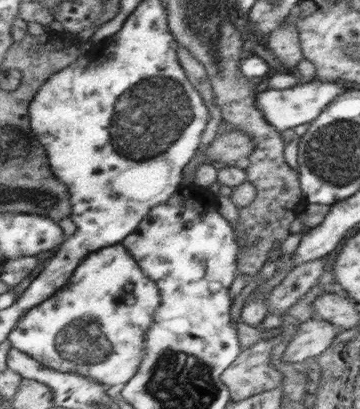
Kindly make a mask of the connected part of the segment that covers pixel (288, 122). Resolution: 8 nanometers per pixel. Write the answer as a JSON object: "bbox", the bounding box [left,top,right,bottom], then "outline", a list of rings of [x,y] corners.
{"bbox":[255,78,344,131],"outline":[[[313,78],[311,81],[297,83],[286,89],[267,88],[257,94],[255,105],[261,110],[266,122],[269,122],[276,130],[283,131],[286,128],[294,128],[298,124],[316,120],[328,108],[330,102],[344,93],[344,90],[340,82],[320,82]]]}

